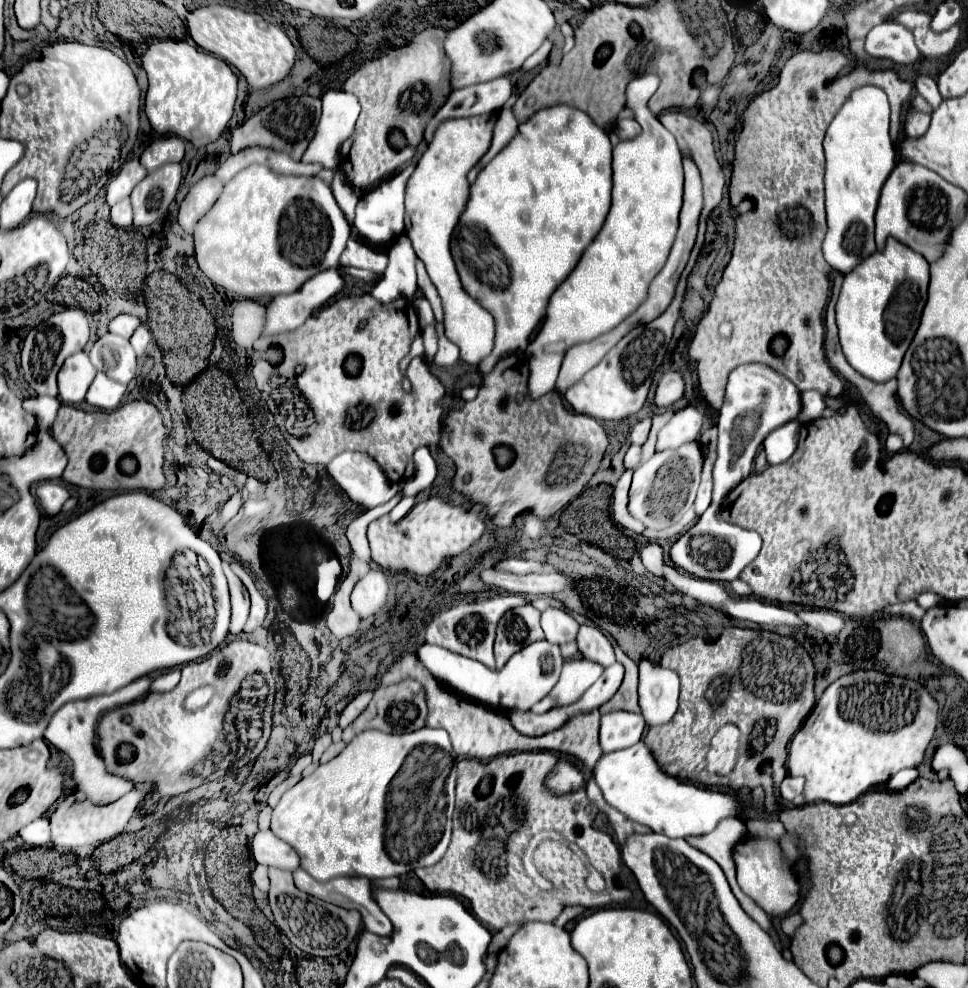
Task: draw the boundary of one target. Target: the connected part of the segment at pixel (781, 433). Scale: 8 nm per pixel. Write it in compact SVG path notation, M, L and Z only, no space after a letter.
M793 420L781 428L777 428L775 432L771 432L765 442L763 448L765 452L783 452L783 462L789 460L797 448L797 440L799 440L799 422Z

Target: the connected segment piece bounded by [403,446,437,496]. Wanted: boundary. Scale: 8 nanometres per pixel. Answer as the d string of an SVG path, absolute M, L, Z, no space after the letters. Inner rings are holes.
M423 446L415 452L415 474L403 484L403 496L417 496L421 490L429 488L437 476L437 464L429 448Z

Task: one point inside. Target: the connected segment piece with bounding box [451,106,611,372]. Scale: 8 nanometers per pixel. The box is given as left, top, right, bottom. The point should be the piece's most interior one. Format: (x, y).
(537, 205)

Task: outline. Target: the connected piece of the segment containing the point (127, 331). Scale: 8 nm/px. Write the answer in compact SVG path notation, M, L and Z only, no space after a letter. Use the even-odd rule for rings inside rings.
M119 314L119 316L115 316L115 318L109 322L109 332L111 332L111 334L119 334L119 336L123 336L123 338L129 338L139 324L141 324L139 318L129 316L129 314Z

